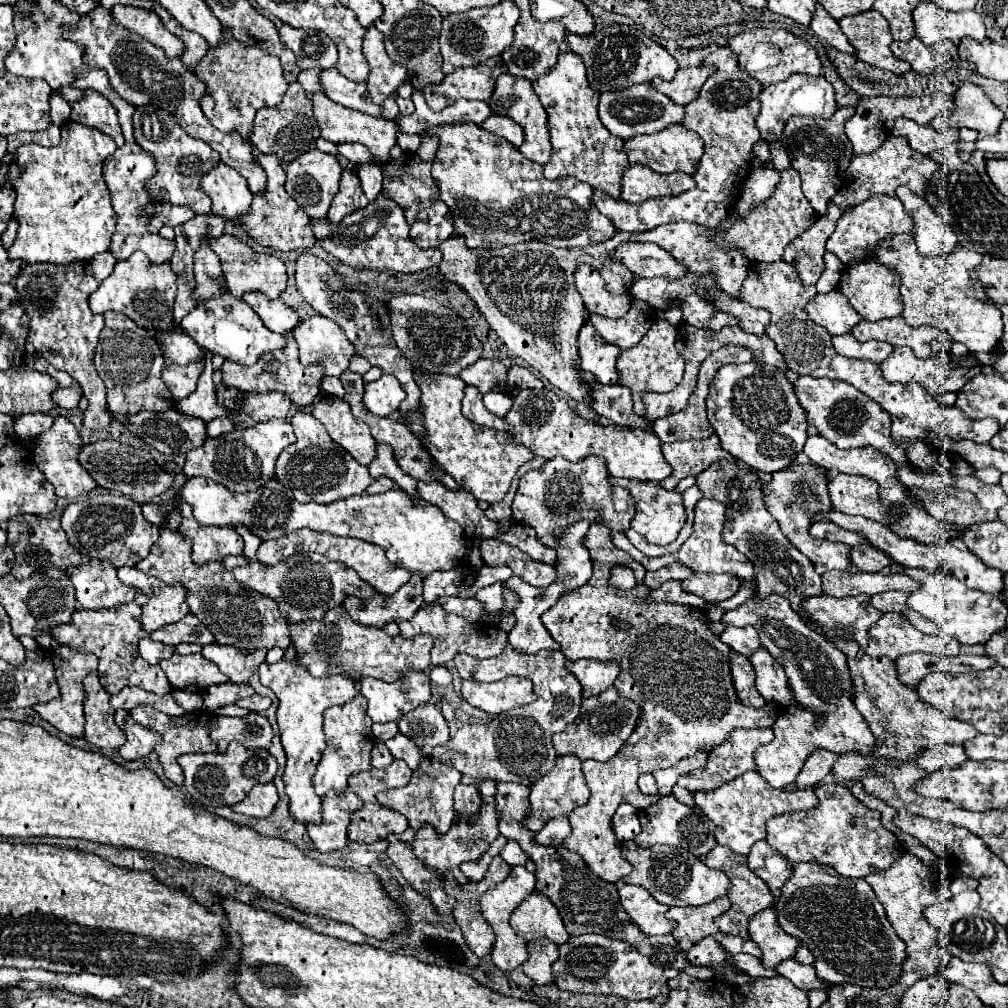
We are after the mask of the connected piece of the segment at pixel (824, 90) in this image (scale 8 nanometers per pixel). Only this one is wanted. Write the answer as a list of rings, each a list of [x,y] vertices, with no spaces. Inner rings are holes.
[[[794,73],[782,83],[774,83],[762,89],[760,93],[760,115],[756,117],[756,127],[764,141],[778,141],[782,137],[782,129],[786,121],[794,115],[802,117],[822,117],[828,119],[836,111],[836,99],[834,99],[834,87],[822,77],[808,77]]]

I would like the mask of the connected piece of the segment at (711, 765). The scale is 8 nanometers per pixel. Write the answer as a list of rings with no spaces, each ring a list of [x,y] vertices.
[[[732,729],[732,733],[728,735],[728,739],[714,747],[708,755],[708,763],[702,767],[702,769],[696,769],[688,775],[682,775],[678,779],[678,785],[682,785],[684,789],[688,791],[700,791],[700,789],[718,789],[722,787],[724,783],[736,779],[738,775],[746,773],[746,771],[754,771],[756,769],[756,763],[754,763],[754,749],[758,745],[764,745],[764,743],[770,743],[774,739],[774,733],[772,729]]]

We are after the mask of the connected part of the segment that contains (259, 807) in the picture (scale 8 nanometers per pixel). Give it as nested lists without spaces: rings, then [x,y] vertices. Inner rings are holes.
[[[264,783],[264,785],[254,785],[252,791],[246,795],[246,799],[236,803],[232,809],[258,819],[258,817],[268,817],[276,807],[276,803],[278,803],[278,793],[274,783]]]

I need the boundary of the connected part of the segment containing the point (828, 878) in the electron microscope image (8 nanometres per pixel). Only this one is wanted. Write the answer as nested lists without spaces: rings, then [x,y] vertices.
[[[796,863],[794,875],[784,883],[780,899],[774,909],[778,911],[778,921],[786,933],[798,937],[812,951],[816,959],[816,975],[824,985],[832,983],[852,983],[858,987],[888,987],[900,975],[904,961],[904,941],[896,937],[894,929],[888,925],[882,903],[864,879],[842,877],[830,865],[818,863]]]

